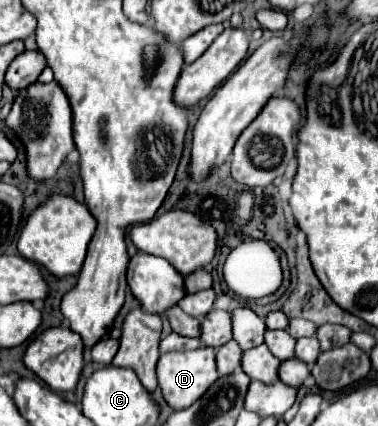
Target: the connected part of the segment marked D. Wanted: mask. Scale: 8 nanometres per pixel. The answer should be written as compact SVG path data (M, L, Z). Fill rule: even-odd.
M198 348L198 350L188 350L188 352L168 352L162 354L156 366L156 374L158 374L158 386L162 390L162 396L166 400L166 404L172 410L184 410L190 404L194 404L218 378L218 370L216 370L216 360L214 360L216 352L212 348Z

